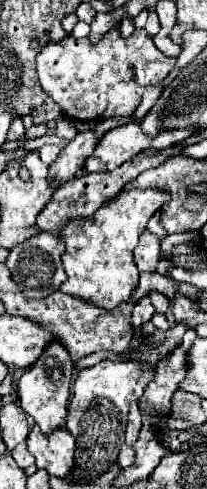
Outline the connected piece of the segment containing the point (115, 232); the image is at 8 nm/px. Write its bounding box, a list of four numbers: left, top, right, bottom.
[61,189,169,309]

